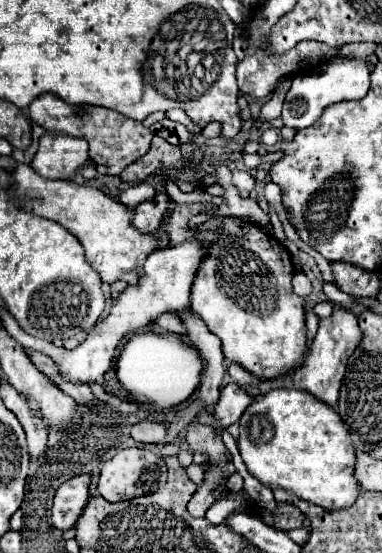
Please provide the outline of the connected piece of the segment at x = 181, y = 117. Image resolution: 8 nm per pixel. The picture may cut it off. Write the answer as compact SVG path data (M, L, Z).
M170 109L170 111L166 111L166 117L168 117L168 119L172 119L172 121L182 123L182 125L184 125L184 127L188 127L192 133L198 133L198 131L200 131L198 127L194 127L194 121L190 121L190 119L188 119L188 115L186 115L182 109Z

